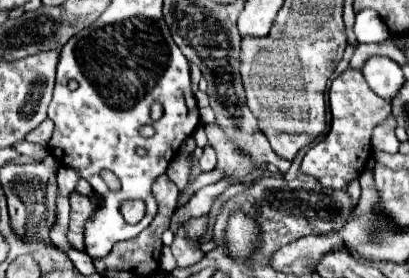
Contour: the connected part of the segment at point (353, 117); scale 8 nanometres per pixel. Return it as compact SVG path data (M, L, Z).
M346 69L332 81L328 101L332 113L330 131L322 141L308 149L300 169L330 189L344 189L366 169L366 161L372 155L370 133L374 131L374 125L380 125L390 117L390 103L368 87L362 71L358 69Z

